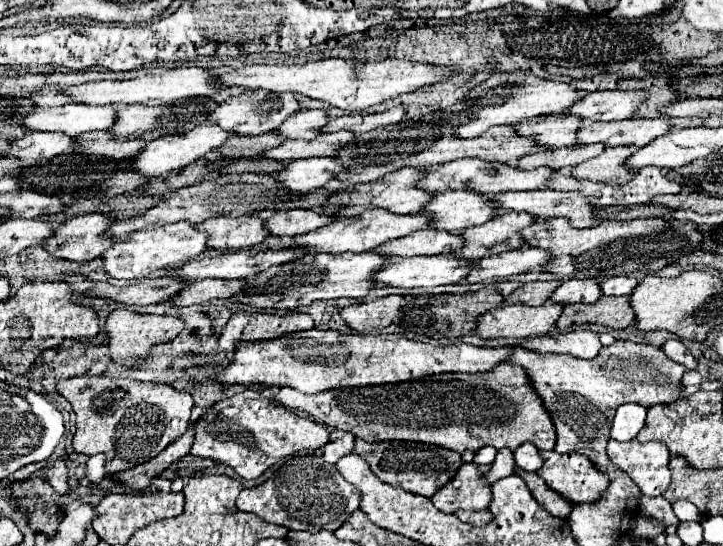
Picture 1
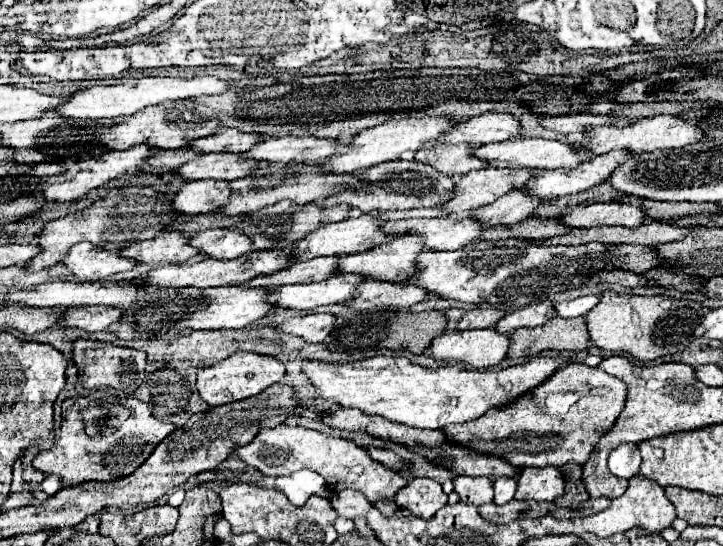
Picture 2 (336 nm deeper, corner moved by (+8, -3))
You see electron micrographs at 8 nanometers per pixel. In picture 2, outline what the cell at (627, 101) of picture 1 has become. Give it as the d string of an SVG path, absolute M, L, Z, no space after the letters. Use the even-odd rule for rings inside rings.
M486 112L462 122L462 128L454 128L450 136L442 136L442 142L468 142L490 144L510 140L522 134L520 118L510 112Z

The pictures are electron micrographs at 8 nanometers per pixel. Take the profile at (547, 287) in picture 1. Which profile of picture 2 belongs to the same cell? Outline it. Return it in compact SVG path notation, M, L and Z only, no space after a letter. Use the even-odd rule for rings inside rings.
M474 308L464 314L464 318L458 322L458 330L472 330L472 328L492 328L498 324L500 318L504 318L506 312L500 308Z

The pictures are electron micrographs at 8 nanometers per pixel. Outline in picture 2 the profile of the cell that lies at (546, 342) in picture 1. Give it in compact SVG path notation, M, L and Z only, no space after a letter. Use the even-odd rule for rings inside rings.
M374 356L356 362L324 362L302 360L302 372L318 390L316 398L334 402L342 408L358 408L370 416L406 424L412 428L444 428L446 424L468 422L490 408L498 408L542 384L554 368L568 364L564 356L536 356L526 364L510 366L498 372L492 370L466 370L456 364L440 368L426 368L410 362L404 356Z

